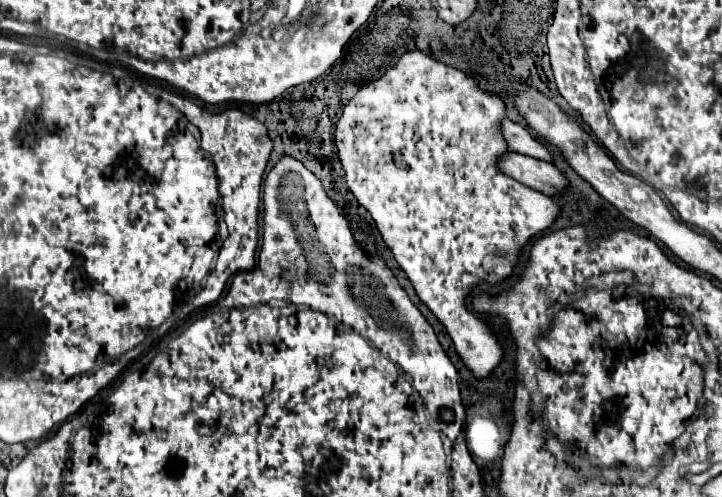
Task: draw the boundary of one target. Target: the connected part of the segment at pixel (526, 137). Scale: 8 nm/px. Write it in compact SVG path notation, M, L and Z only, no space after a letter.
M506 118L506 120L502 120L502 132L512 150L516 150L520 154L528 154L528 156L544 160L544 162L552 162L552 150L546 144L542 144L526 126L516 124Z

